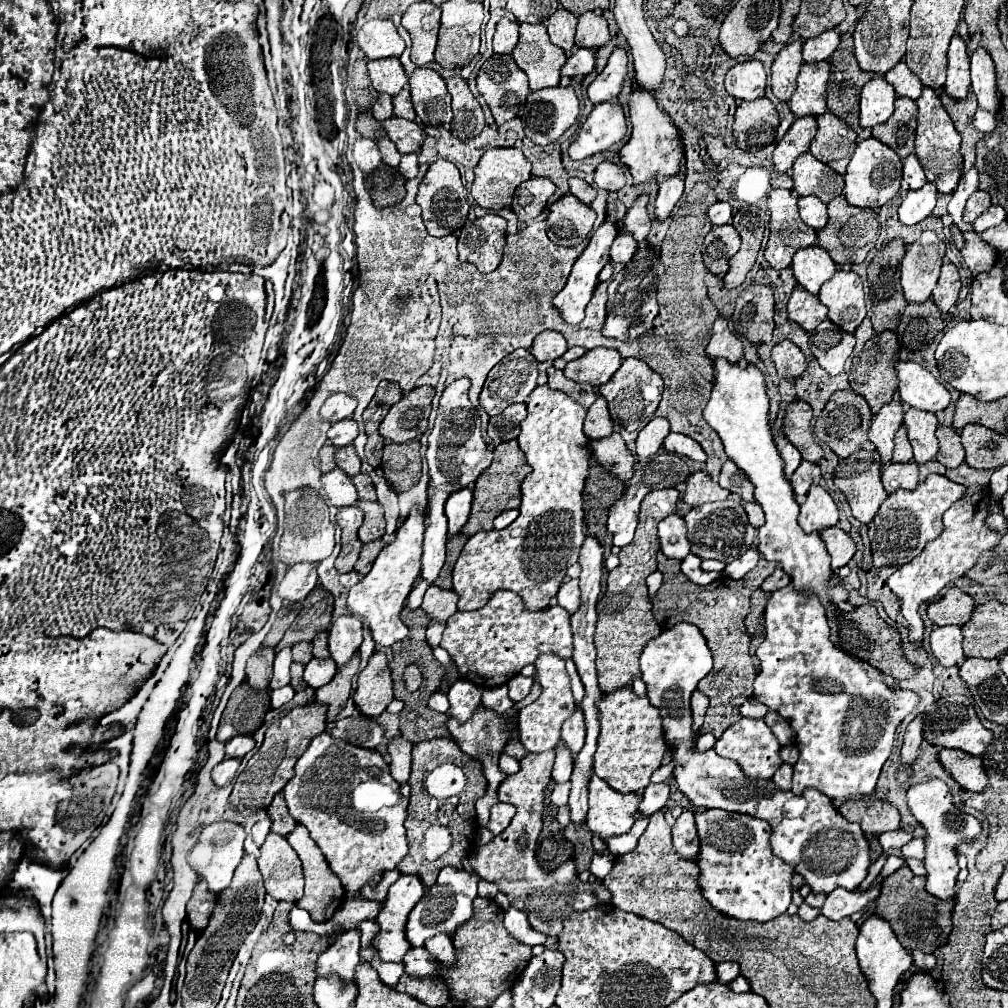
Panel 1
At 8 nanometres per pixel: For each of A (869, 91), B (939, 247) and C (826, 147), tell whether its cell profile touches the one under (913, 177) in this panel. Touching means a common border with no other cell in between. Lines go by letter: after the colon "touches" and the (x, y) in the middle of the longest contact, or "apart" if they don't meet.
A: apart
B: apart
C: apart

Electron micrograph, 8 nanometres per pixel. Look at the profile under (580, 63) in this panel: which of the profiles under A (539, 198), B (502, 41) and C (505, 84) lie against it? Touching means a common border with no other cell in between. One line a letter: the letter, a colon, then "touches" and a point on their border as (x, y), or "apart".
A: apart
B: apart
C: apart

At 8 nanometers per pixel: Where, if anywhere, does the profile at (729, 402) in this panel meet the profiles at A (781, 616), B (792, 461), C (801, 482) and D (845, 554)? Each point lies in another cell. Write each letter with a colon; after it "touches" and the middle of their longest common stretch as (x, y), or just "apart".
A: touches (811, 595)
B: touches (783, 463)
C: touches (792, 488)
D: touches (827, 552)

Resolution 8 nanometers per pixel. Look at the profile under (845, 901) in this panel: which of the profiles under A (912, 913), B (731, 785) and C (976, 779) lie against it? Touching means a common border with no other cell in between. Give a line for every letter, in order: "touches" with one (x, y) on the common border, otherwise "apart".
A: touches (880, 889)
B: touches (842, 887)
C: apart

